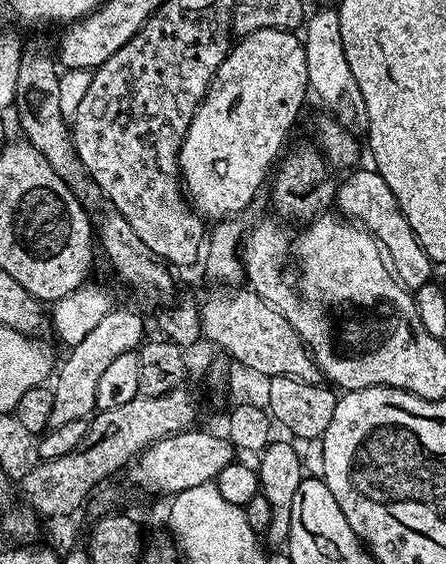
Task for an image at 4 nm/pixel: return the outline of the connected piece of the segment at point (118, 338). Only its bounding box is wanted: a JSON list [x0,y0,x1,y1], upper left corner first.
[50,308,145,428]

